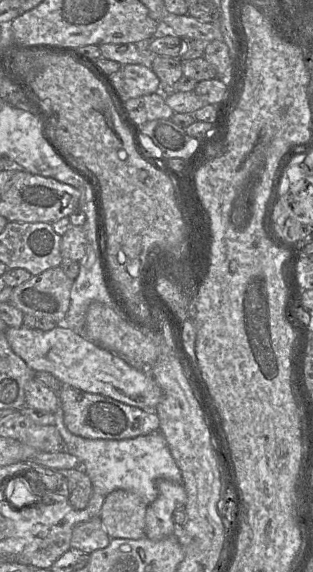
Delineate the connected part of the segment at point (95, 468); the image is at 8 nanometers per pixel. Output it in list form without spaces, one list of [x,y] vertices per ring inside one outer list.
[[[60,399],[54,415],[55,426],[65,443],[64,451],[80,460],[95,492],[107,496],[114,490],[127,490],[140,496],[149,505],[158,497],[158,480],[182,483],[181,471],[170,453],[165,437],[159,431],[125,440],[86,439],[72,434],[65,426]]]

